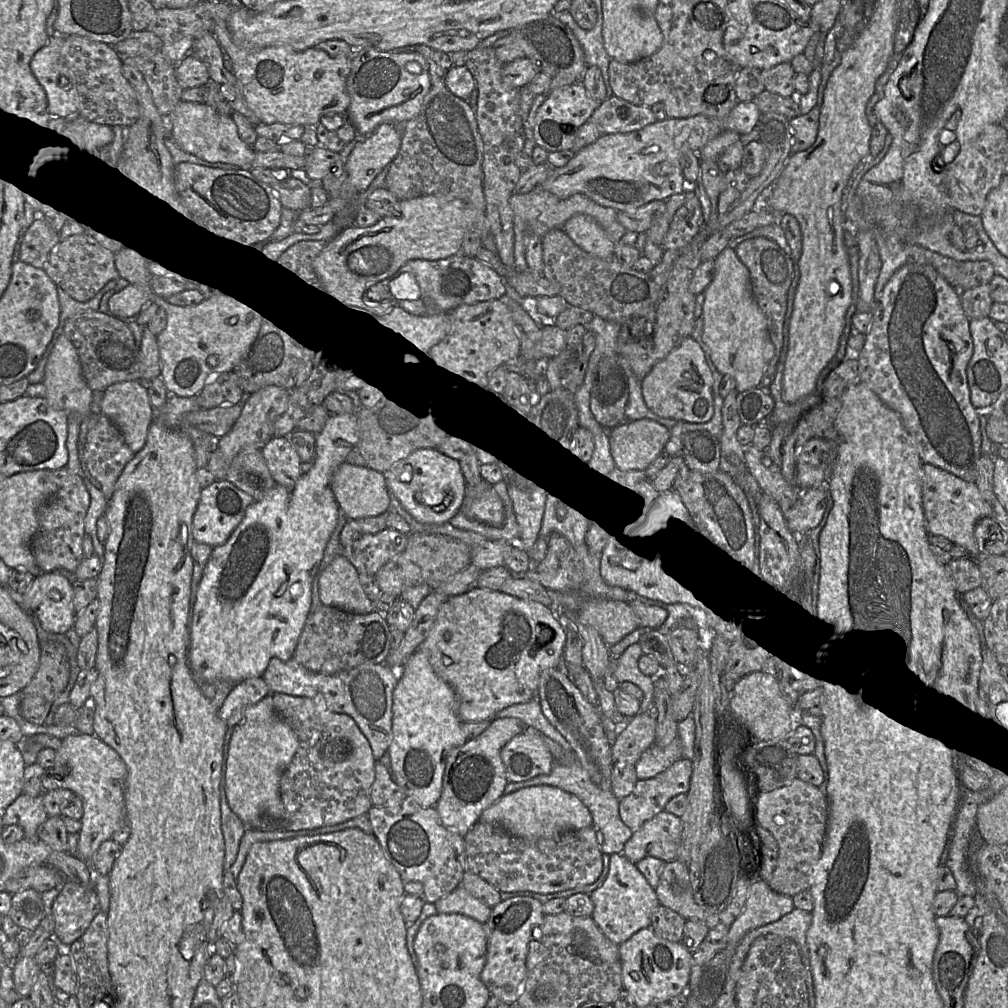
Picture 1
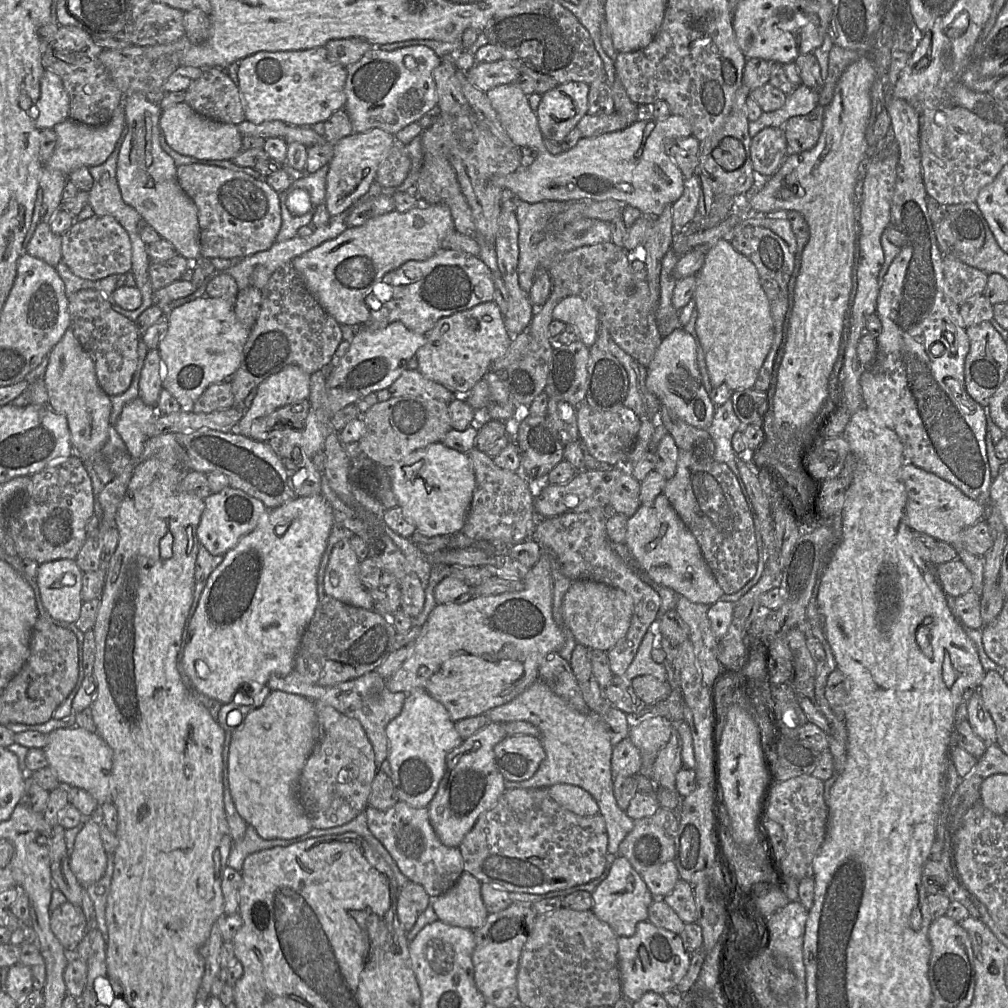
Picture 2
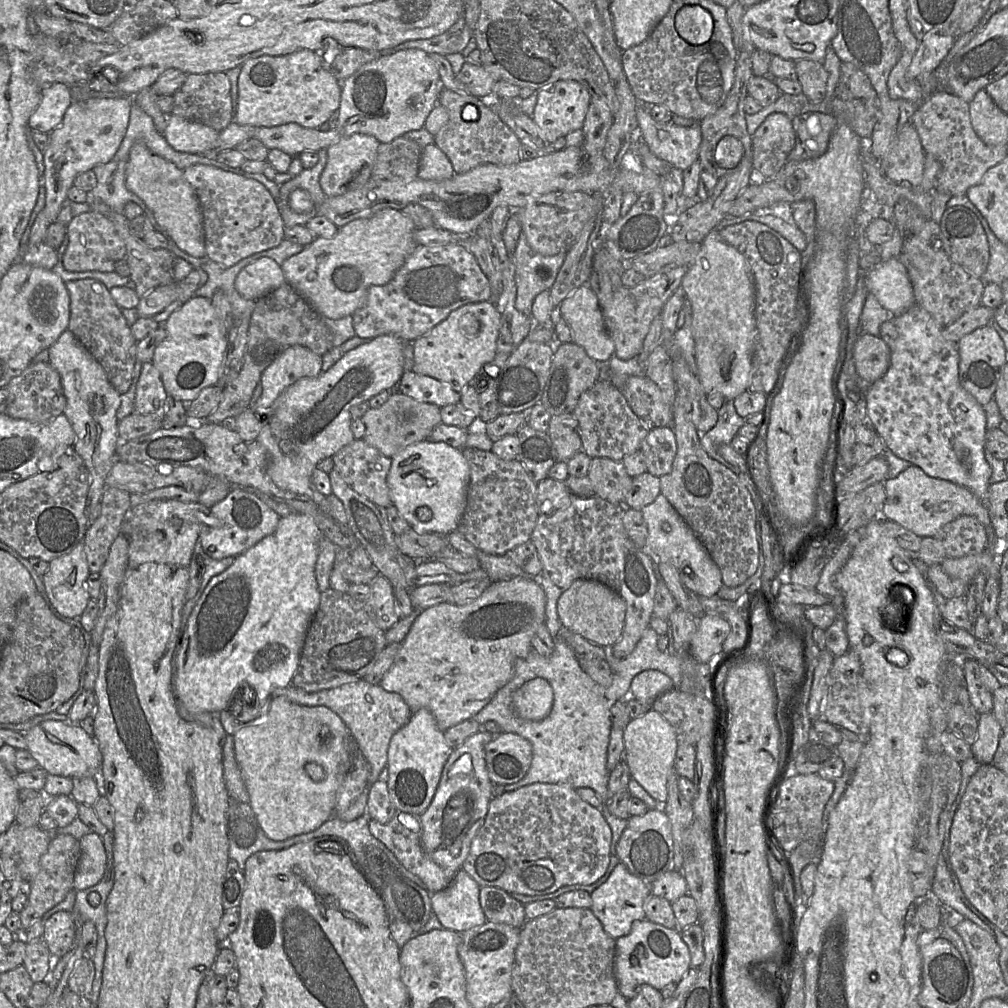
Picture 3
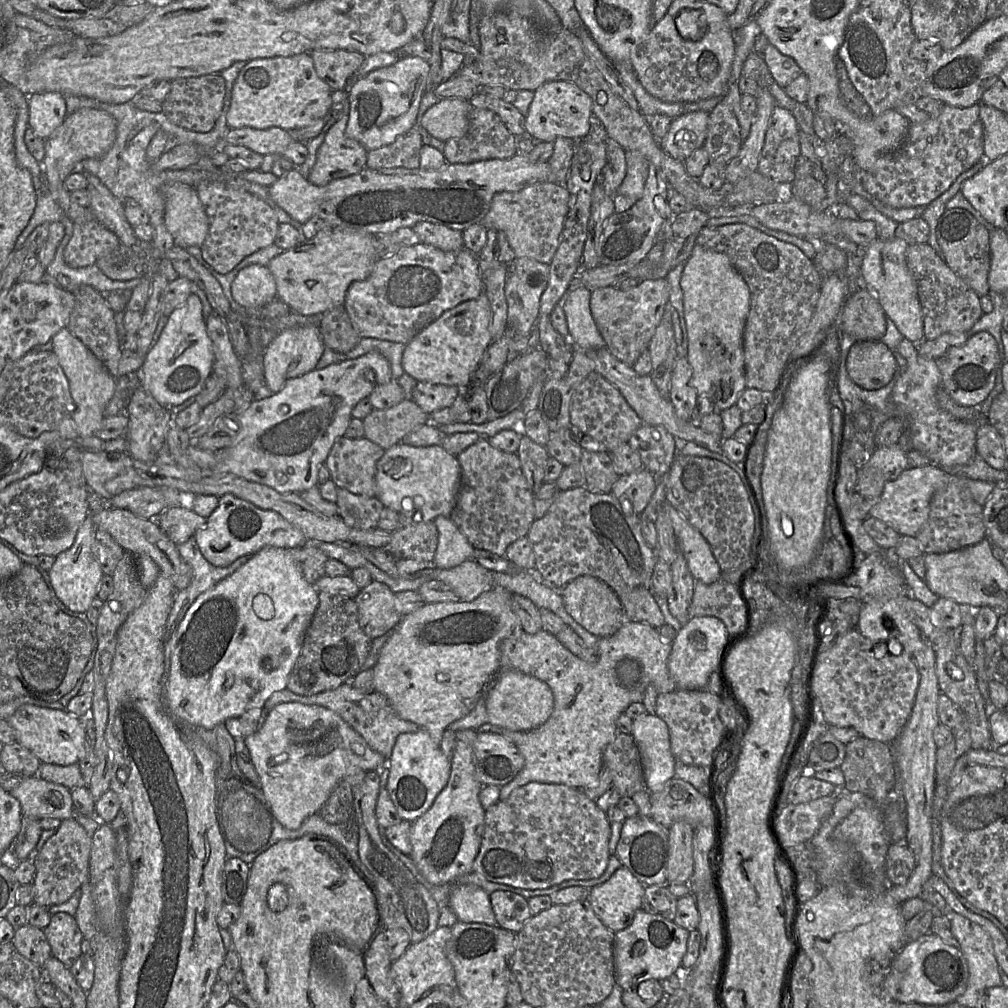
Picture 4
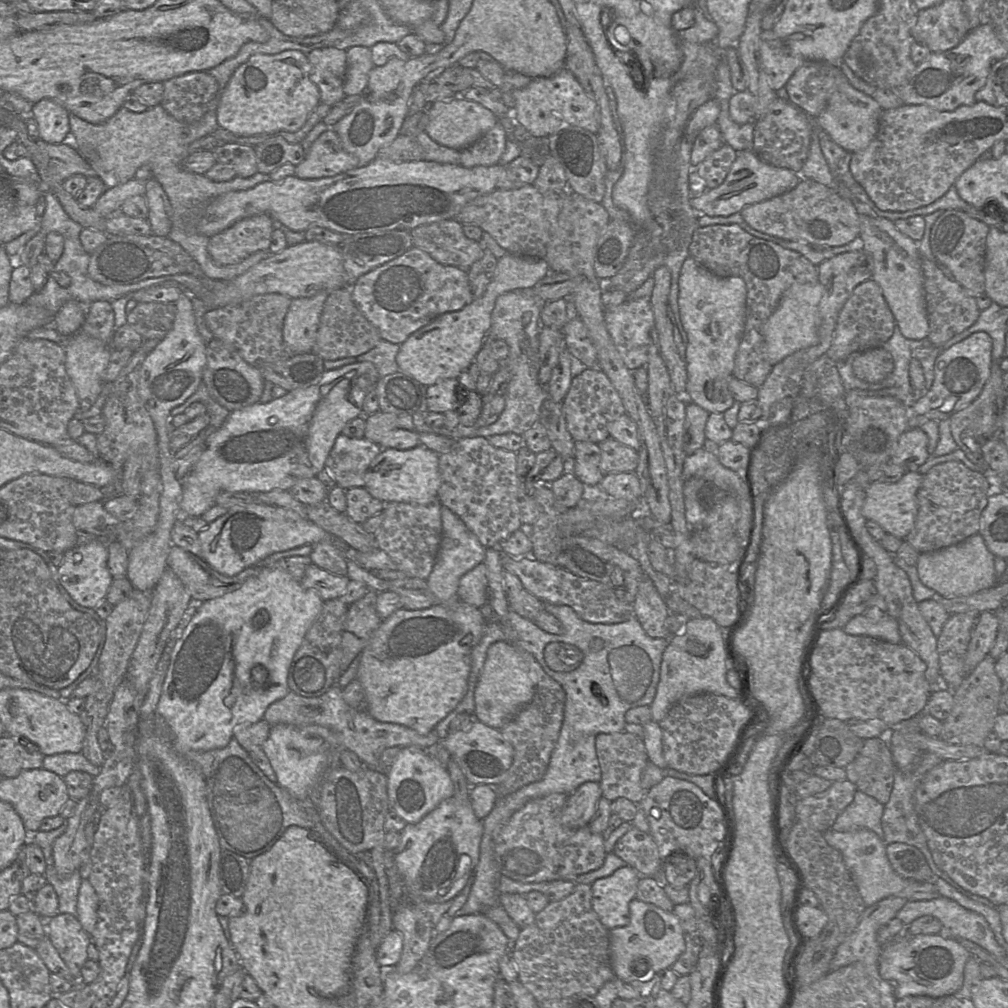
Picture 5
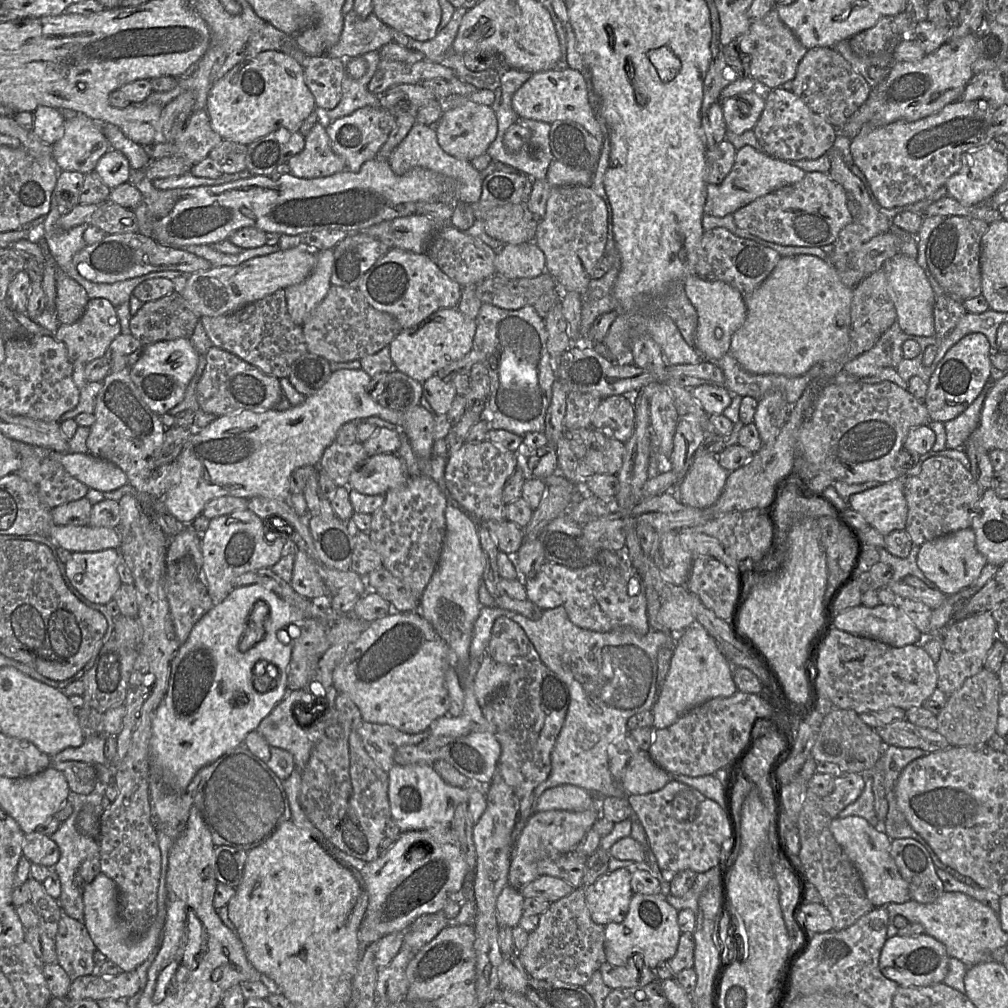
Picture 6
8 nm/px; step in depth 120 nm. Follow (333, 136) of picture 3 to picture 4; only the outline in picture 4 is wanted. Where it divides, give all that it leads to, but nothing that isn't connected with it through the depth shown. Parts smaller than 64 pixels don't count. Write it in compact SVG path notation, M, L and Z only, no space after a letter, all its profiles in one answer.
M243 127L229 129L223 138L225 145L241 145L261 155L280 155L293 142L290 133L279 127L255 129Z

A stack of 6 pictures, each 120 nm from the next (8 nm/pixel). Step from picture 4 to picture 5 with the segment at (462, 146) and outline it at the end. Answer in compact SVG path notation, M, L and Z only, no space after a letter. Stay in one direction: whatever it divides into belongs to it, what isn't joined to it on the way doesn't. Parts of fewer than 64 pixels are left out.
M499 121L484 136L469 147L460 151L460 165L466 168L492 166L506 149L508 130Z

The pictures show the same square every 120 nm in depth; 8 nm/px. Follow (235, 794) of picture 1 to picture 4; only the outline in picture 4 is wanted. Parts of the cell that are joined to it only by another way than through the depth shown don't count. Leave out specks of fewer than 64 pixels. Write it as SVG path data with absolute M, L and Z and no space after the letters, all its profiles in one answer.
M299 702L278 704L269 711L261 727L245 738L245 743L273 815L289 830L299 829L308 817L317 814L345 777L363 771L374 771L379 766L387 767L387 759L373 750L337 713L317 705Z

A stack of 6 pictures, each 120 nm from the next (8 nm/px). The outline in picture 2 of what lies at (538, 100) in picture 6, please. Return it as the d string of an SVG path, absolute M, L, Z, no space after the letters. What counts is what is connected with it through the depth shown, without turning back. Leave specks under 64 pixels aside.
M568 82L541 96L535 112L544 139L561 143L588 111L589 85Z

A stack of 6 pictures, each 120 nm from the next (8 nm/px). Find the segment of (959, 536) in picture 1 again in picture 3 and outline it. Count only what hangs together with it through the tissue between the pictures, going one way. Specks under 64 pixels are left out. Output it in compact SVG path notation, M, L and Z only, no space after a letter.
M910 465L896 478L884 482L886 499L880 513L920 537L934 537L947 523L961 515L975 517L983 526L990 526L988 509L967 488L948 480L928 476L921 468Z

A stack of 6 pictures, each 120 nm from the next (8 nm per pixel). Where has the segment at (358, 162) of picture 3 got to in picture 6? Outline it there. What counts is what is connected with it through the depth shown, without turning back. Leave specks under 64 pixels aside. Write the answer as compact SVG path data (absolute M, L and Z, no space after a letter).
M317 122L305 137L305 147L287 162L290 173L299 178L331 176L346 169L345 160L331 148L326 127Z

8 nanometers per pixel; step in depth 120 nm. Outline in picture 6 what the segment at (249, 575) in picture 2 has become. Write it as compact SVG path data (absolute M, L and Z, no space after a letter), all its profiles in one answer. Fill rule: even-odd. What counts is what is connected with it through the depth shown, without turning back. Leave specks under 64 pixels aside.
M250 584L245 586L239 586L234 588L229 595L220 603L214 605L192 628L189 637L187 640L180 645L172 663L171 663L171 671L168 681L168 688L167 692L161 701L160 705L155 711L155 714L152 719L152 726L151 726L151 738L149 741L149 767L155 770L155 772L160 777L163 785L168 789L170 792L173 793L182 793L195 774L204 766L214 762L217 760L220 756L222 756L226 751L233 749L237 746L240 746L243 744L244 739L246 735L257 729L260 722L274 709L276 705L278 705L283 698L287 694L287 673L288 673L288 666L291 660L292 655L292 648L294 645L294 640L291 639L288 643L283 643L278 638L278 632L285 629L290 624L295 624L297 627L301 628L303 625L303 621L305 620L305 616L295 607L288 604L286 601L284 601L281 597L279 597L274 592L264 588L263 586L259 584ZM256 608L256 613L260 610L260 614L257 615L257 619L254 619L254 622L251 621L251 625L253 630L258 633L259 631L259 621L261 619L264 621L262 622L263 628L263 637L258 640L251 648L246 650L245 652L242 652L239 649L239 644L242 639L243 634L247 630L248 627L248 620L250 617L250 614ZM265 661L268 664L263 667L262 671L267 671L265 669L269 669L268 672L264 672L264 680L267 680L267 684L269 684L269 681L271 678L273 678L274 683L271 687L266 688L267 691L265 692L259 692L254 687L254 668L258 662Z

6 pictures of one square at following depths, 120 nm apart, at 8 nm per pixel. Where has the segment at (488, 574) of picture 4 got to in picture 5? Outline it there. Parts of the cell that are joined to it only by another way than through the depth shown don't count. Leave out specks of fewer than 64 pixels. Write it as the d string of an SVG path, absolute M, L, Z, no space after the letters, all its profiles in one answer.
M482 562L460 578L457 596L459 601L480 608L488 604L487 588L487 568Z

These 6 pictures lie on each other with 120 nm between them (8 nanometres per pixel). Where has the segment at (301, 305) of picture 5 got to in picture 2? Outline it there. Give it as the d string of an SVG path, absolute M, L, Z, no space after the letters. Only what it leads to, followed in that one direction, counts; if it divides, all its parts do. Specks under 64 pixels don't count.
M288 365L270 375L257 387L249 409L235 425L233 433L249 436L253 421L286 405L306 400L310 394L310 375L298 365Z

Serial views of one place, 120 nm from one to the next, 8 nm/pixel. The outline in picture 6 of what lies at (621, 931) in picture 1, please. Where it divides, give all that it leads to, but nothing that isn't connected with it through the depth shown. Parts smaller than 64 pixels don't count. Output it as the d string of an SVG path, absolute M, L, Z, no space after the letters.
M620 868L608 872L586 888L585 899L591 919L599 925L622 922L634 895L631 889L632 871Z

